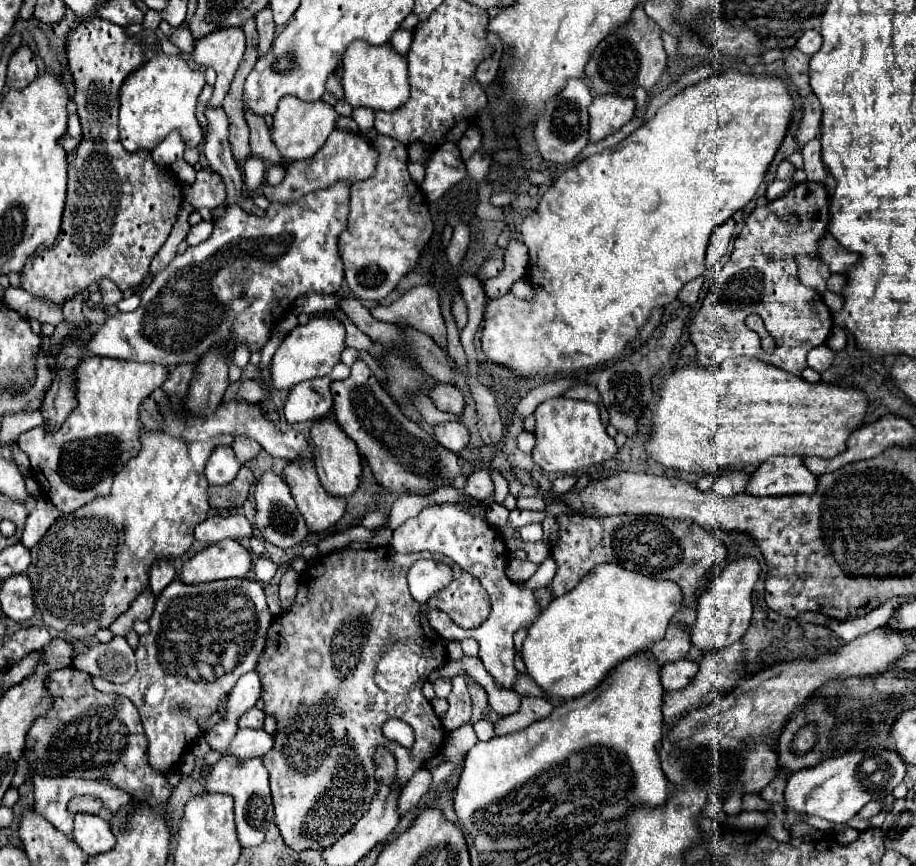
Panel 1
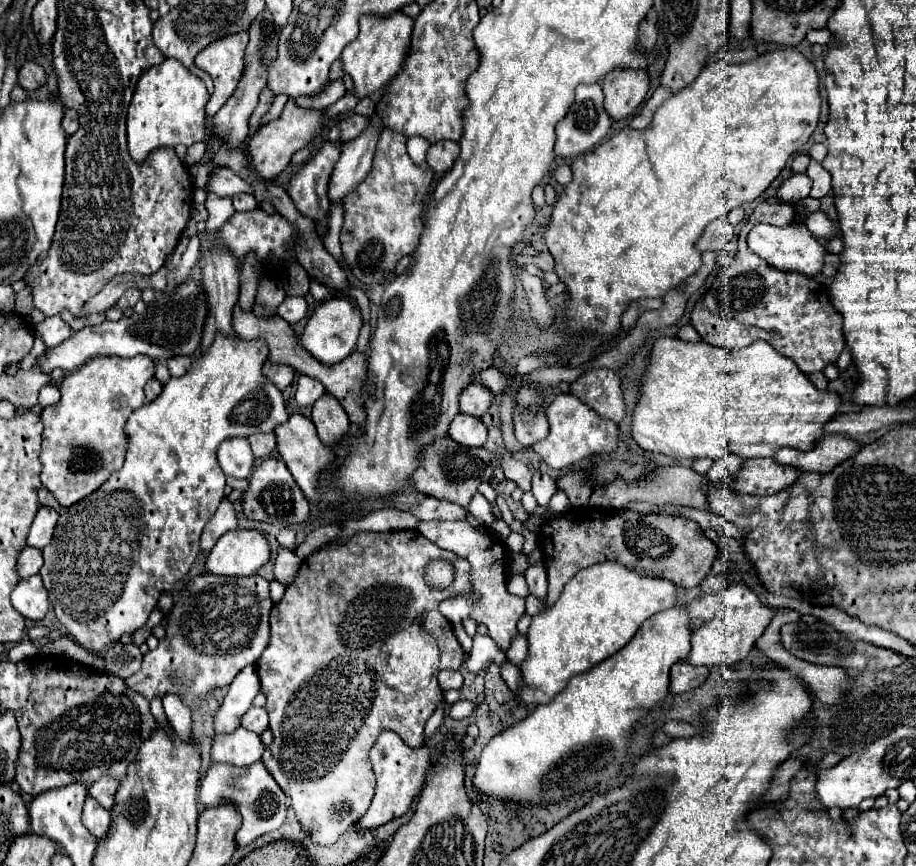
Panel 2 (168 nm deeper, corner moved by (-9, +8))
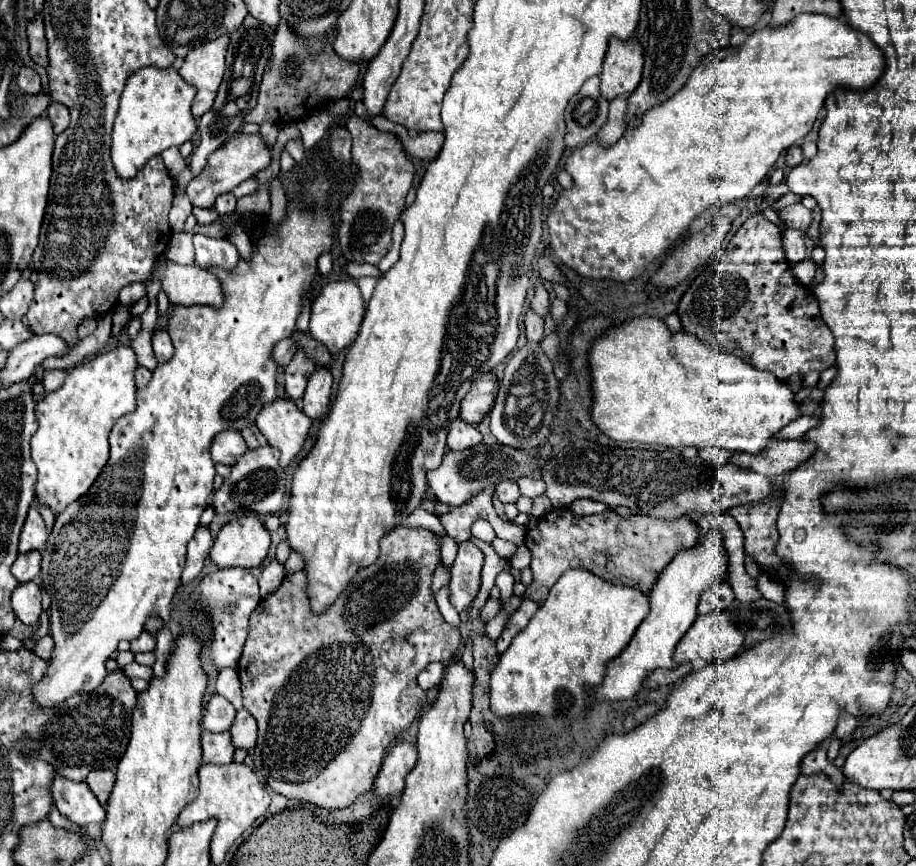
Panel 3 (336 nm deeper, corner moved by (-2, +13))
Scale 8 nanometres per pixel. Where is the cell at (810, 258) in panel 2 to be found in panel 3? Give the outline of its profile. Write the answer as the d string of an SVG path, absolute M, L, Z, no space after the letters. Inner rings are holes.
M785 229L781 233L781 241L783 241L783 249L785 249L785 257L789 261L789 265L797 265L805 259L807 255L807 247L805 247L805 231L801 229Z

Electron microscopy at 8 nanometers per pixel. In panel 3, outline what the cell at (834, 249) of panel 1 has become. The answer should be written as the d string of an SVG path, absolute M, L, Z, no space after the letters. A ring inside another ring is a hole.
M801 203L791 205L791 207L785 207L785 209L779 213L779 217L781 217L783 221L787 221L787 225L793 227L793 229L803 229L803 231L807 231L809 225L811 225L811 211L809 211L807 207L803 207Z

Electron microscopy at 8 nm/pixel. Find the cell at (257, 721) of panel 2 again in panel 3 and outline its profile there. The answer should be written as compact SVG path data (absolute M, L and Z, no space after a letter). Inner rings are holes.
M247 709L237 711L237 717L231 725L231 737L233 737L235 747L241 747L241 749L253 749L255 747L257 721Z

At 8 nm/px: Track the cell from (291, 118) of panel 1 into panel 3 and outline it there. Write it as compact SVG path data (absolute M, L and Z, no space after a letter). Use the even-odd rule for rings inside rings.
M237 133L225 145L221 145L215 153L209 155L207 169L187 185L187 195L189 195L191 203L195 207L207 207L207 209L213 207L213 203L219 195L233 191L239 183L243 183L249 177L255 177L257 171L265 169L271 163L271 151L273 151L273 147L267 145L267 141L259 133L255 133L255 135Z

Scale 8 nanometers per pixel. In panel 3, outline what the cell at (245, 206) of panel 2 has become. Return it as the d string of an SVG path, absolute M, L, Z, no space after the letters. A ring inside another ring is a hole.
M225 193L225 195L217 197L217 201L215 201L215 211L217 211L219 215L233 213L235 207L237 207L237 199L233 197L233 193Z

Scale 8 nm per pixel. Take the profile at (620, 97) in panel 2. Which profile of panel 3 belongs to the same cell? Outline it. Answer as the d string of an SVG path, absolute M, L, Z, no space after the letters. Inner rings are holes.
M611 39L601 71L601 95L613 101L619 95L629 95L641 81L643 49L637 41Z

